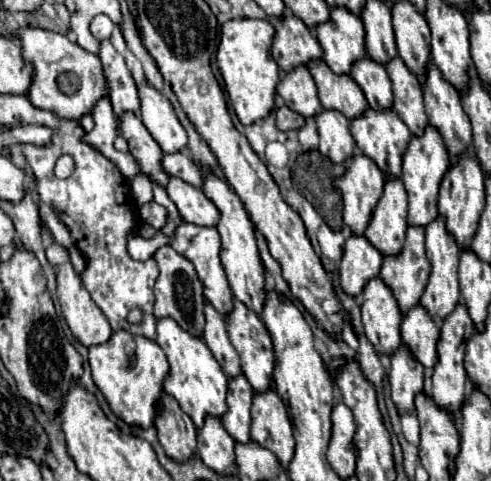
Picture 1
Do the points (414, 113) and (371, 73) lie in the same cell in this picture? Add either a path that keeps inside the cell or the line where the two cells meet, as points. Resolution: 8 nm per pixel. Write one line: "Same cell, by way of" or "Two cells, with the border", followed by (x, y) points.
Two cells, with the border (386, 67), (386, 72), (388, 73), (390, 80), (392, 81), (392, 108)

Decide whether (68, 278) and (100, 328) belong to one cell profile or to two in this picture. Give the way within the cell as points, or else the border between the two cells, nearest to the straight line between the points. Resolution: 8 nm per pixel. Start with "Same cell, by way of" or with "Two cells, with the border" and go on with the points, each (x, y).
Same cell, by way of (77, 314)

